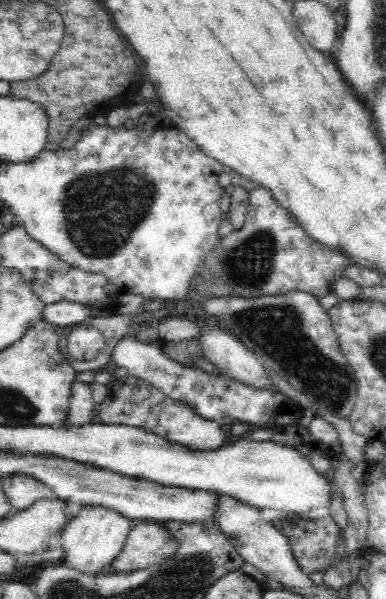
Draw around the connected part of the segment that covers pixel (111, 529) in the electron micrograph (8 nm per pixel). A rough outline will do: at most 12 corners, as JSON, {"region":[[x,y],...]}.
{"region":[[82,506],[61,532],[63,564],[89,576],[112,564],[126,516]]}

